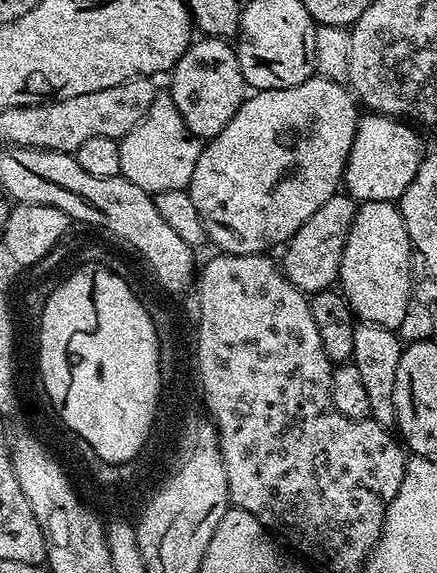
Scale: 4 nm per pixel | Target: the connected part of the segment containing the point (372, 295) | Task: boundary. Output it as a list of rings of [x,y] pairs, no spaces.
[[[368,199],[359,206],[344,245],[338,283],[348,305],[363,323],[397,329],[408,310],[412,244],[399,204],[388,199]]]

